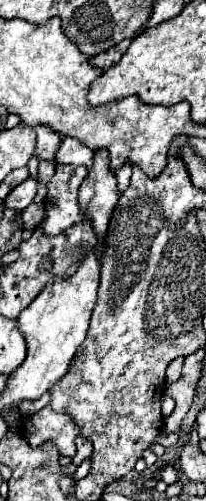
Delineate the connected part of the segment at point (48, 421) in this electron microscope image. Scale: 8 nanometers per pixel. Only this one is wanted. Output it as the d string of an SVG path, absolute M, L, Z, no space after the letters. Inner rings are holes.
M45 406L41 412L23 418L23 436L29 446L41 446L53 442L61 456L75 456L75 438L79 428L73 424L71 416L55 412L51 406Z

